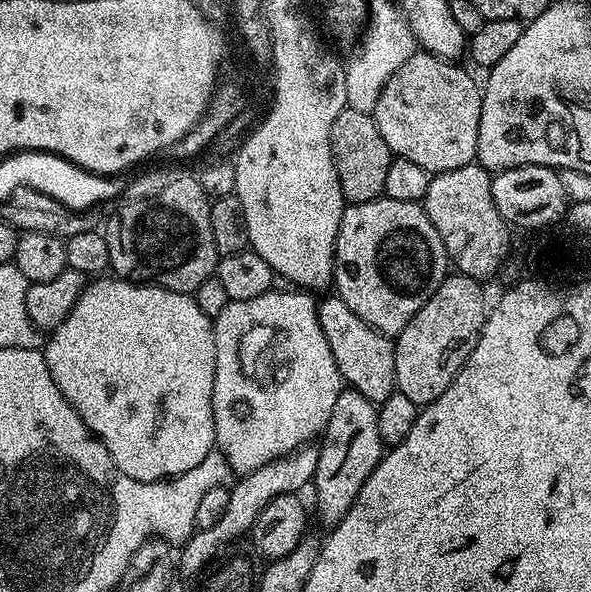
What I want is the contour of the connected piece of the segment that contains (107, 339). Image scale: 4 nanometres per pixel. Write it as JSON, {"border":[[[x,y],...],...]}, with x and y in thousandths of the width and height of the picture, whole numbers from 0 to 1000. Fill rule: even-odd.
{"border":[[[201,466],[164,468],[144,481],[132,514],[125,514],[118,534],[112,534],[112,541],[105,541],[102,552],[80,566],[71,596],[85,622],[85,635],[91,649],[98,649],[105,669],[122,684],[125,696],[132,696],[149,728],[174,750],[179,764],[186,764],[196,789],[213,804],[220,804],[220,811],[276,814],[279,807],[294,807],[308,797],[321,797],[321,791],[342,784],[342,777],[349,777],[349,770],[360,765],[365,750],[362,689],[359,688],[365,633],[365,561],[360,539],[352,537],[349,527],[342,527],[342,520],[335,520],[325,497],[303,497],[272,483],[232,480]]]}

